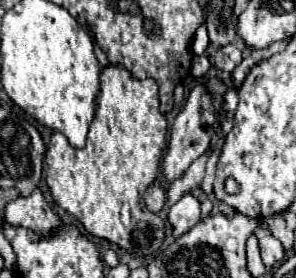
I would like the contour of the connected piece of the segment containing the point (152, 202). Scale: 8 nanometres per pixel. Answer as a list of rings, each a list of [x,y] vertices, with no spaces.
[[[152,184],[146,192],[144,192],[144,202],[146,202],[146,208],[150,212],[160,212],[164,208],[164,200],[166,200],[166,194],[160,186]]]

